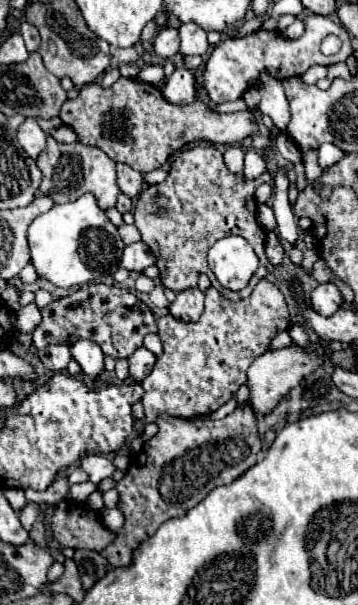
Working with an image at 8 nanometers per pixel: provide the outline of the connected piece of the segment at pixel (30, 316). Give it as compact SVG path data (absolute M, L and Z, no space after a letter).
M28 304L28 306L22 306L18 312L16 312L16 324L20 328L22 334L28 334L28 332L34 332L34 328L40 324L42 316L40 316L40 310L36 304Z

